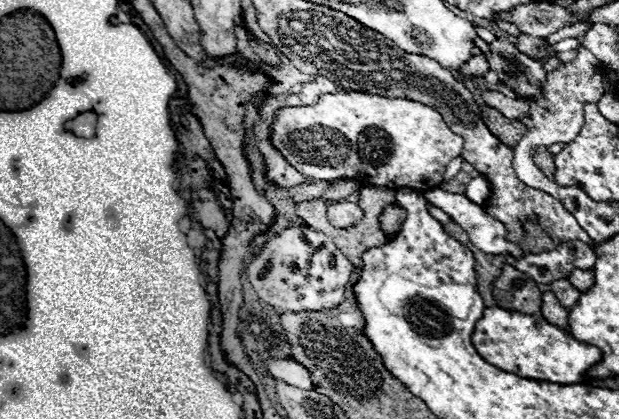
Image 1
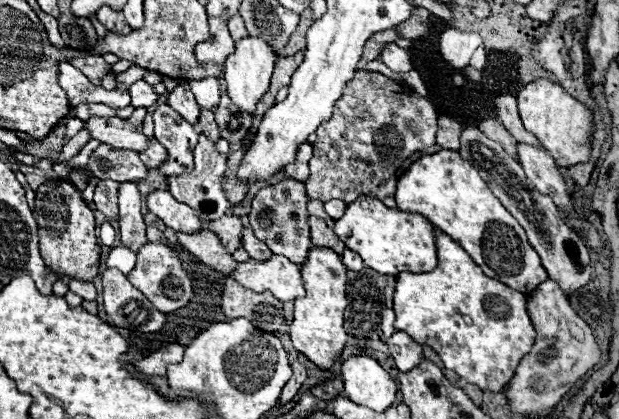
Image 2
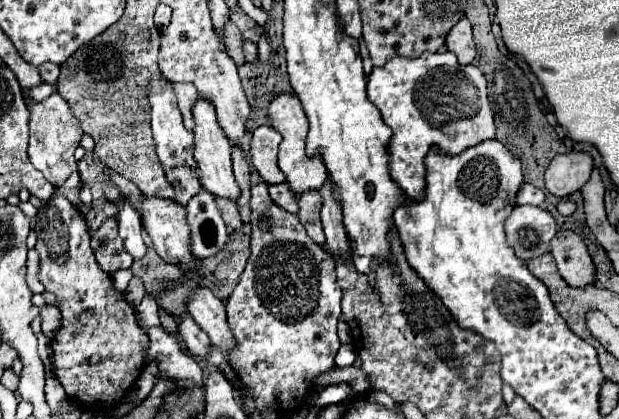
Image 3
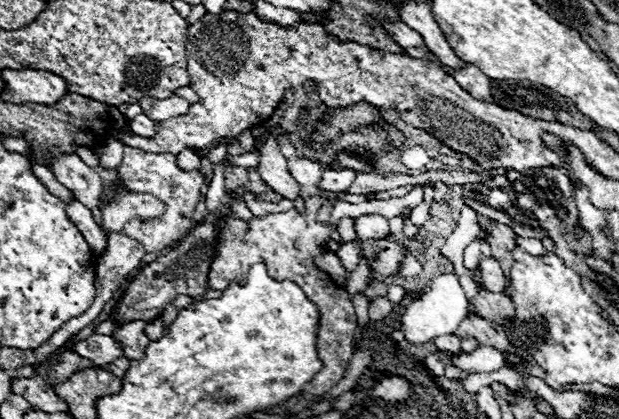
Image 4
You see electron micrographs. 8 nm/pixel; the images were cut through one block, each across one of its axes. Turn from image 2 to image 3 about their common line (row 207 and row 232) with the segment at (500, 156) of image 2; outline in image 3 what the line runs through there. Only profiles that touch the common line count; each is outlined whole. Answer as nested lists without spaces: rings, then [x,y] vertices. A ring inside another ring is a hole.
[[[514,206],[512,214],[504,222],[506,240],[522,260],[546,254],[556,230],[554,216],[536,206]]]

